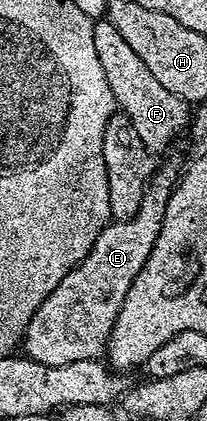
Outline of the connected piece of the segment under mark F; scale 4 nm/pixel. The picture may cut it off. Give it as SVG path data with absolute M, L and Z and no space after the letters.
M109 21L95 23L93 49L97 49L97 61L101 61L101 69L105 69L110 98L117 104L118 110L129 117L133 129L137 129L137 134L149 150L153 153L165 150L186 129L187 123L189 127L188 104L181 97L169 93L169 89L165 89L165 85L161 85L161 81L149 73L145 61L141 61L141 57L129 49L125 37L121 37L121 33L117 33Z

